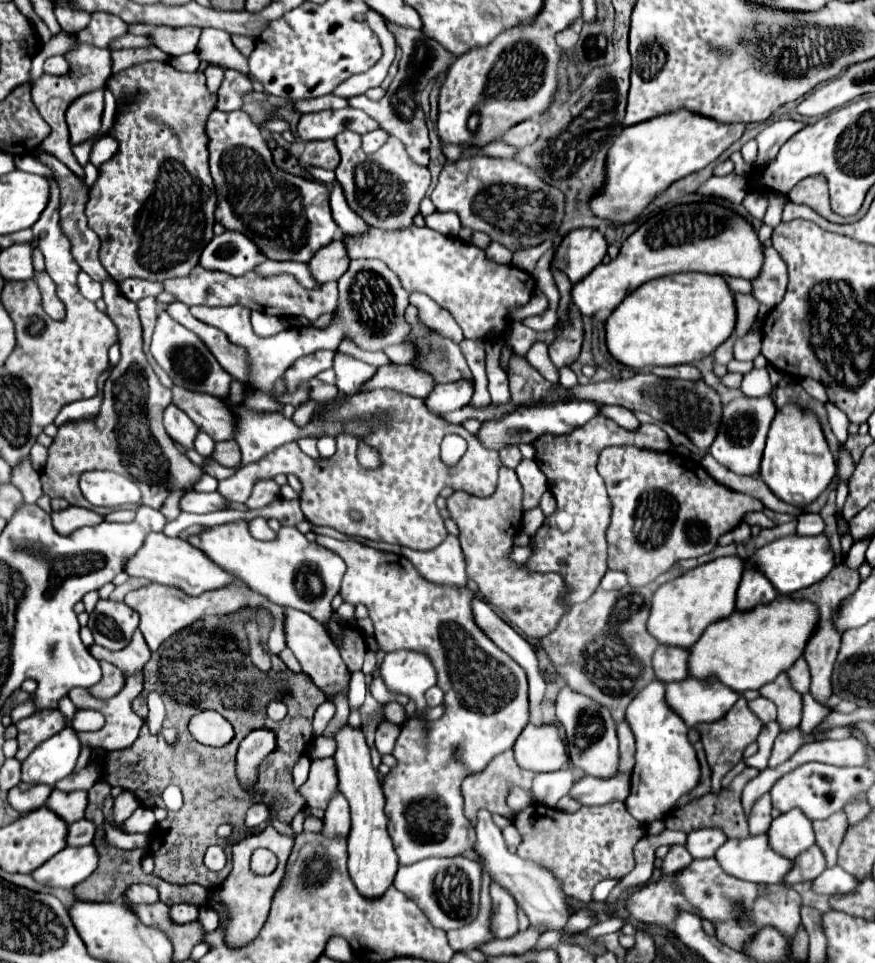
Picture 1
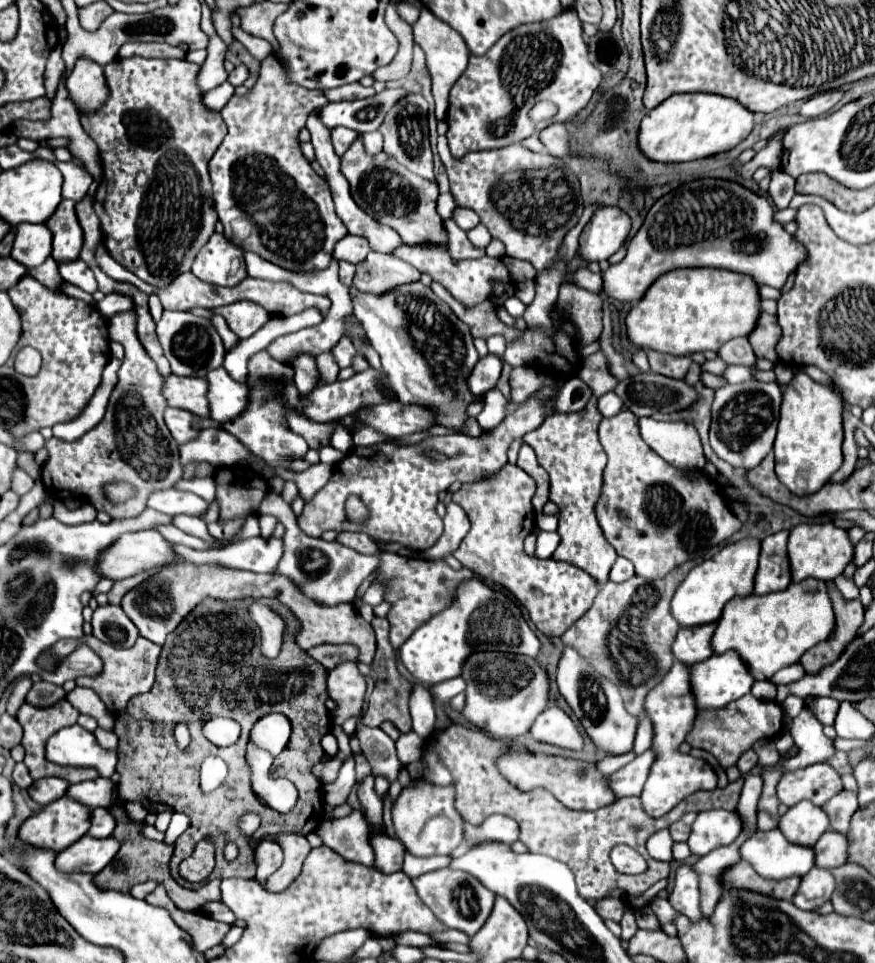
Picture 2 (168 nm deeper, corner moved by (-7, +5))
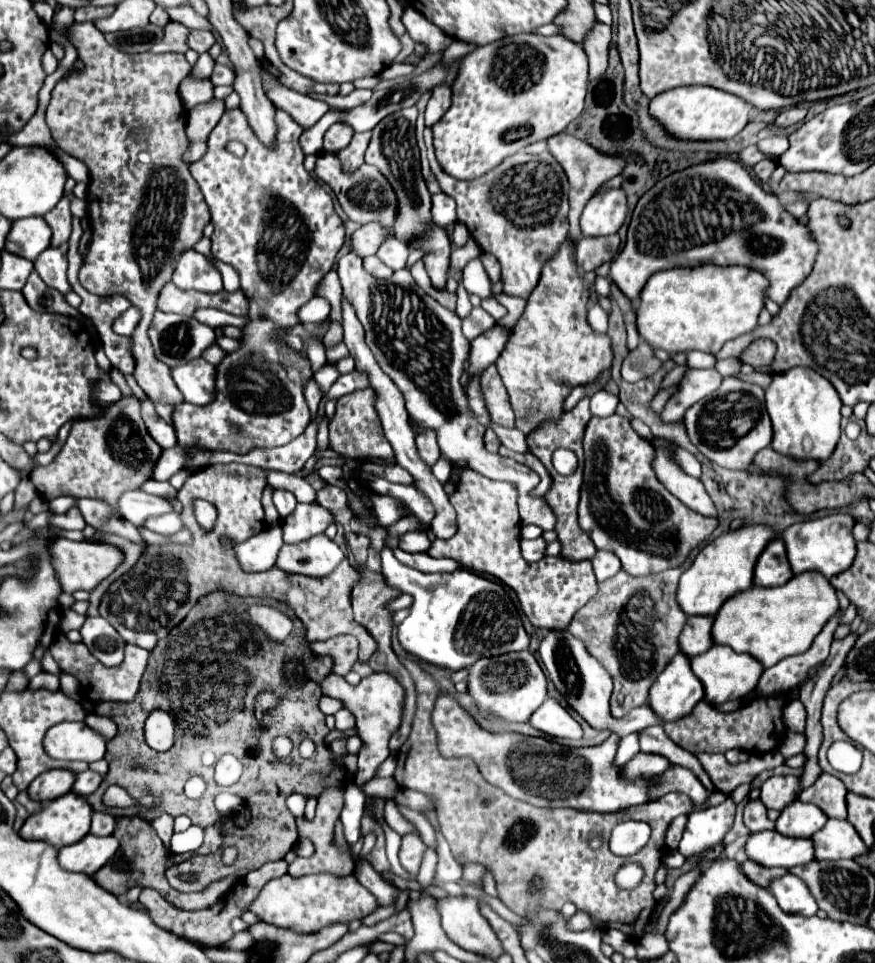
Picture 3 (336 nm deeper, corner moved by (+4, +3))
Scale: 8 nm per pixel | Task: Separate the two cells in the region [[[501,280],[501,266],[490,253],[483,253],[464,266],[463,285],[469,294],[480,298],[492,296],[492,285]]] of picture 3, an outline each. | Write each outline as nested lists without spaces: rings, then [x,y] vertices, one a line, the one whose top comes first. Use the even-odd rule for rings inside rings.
[[[483,253],[479,256],[482,265],[486,270],[487,277],[493,284],[501,280],[501,266],[498,259],[490,253]]]
[[[479,257],[468,261],[468,264],[464,266],[463,285],[469,294],[476,294],[480,298],[492,296],[493,283],[488,279]]]

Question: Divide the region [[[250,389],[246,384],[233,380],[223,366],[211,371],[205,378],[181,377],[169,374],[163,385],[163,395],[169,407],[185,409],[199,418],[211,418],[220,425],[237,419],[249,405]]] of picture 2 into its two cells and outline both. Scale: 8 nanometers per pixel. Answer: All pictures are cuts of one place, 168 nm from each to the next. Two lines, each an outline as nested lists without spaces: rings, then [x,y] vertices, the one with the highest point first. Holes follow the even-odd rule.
[[[223,366],[211,371],[204,378],[209,381],[210,418],[220,425],[237,419],[249,405],[250,389],[246,384],[233,380]]]
[[[169,374],[163,385],[163,395],[169,407],[185,409],[199,418],[210,418],[209,381],[197,377]]]

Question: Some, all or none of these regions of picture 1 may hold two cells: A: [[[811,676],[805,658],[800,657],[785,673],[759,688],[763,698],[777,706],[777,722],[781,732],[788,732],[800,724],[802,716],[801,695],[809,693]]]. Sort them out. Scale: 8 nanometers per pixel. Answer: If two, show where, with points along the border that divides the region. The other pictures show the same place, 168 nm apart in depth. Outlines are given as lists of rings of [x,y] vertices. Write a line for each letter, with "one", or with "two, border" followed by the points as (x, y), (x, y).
A: two, border (784, 673), (787, 675), (789, 685), (800, 695)

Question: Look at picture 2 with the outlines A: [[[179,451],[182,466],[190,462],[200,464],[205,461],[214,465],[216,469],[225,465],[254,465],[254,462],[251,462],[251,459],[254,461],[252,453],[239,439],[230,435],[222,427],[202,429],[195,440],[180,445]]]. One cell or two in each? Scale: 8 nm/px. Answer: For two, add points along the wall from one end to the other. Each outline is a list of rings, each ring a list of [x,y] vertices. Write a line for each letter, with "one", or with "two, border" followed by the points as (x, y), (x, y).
A: one

